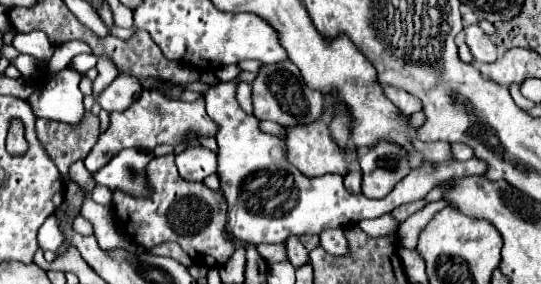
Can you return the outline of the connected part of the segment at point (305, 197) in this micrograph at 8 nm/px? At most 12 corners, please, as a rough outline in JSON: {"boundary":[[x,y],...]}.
{"boundary":[[206,92],[218,126],[226,230],[252,244],[320,234],[424,198],[488,164],[426,164],[386,198],[308,178],[238,106]]}

